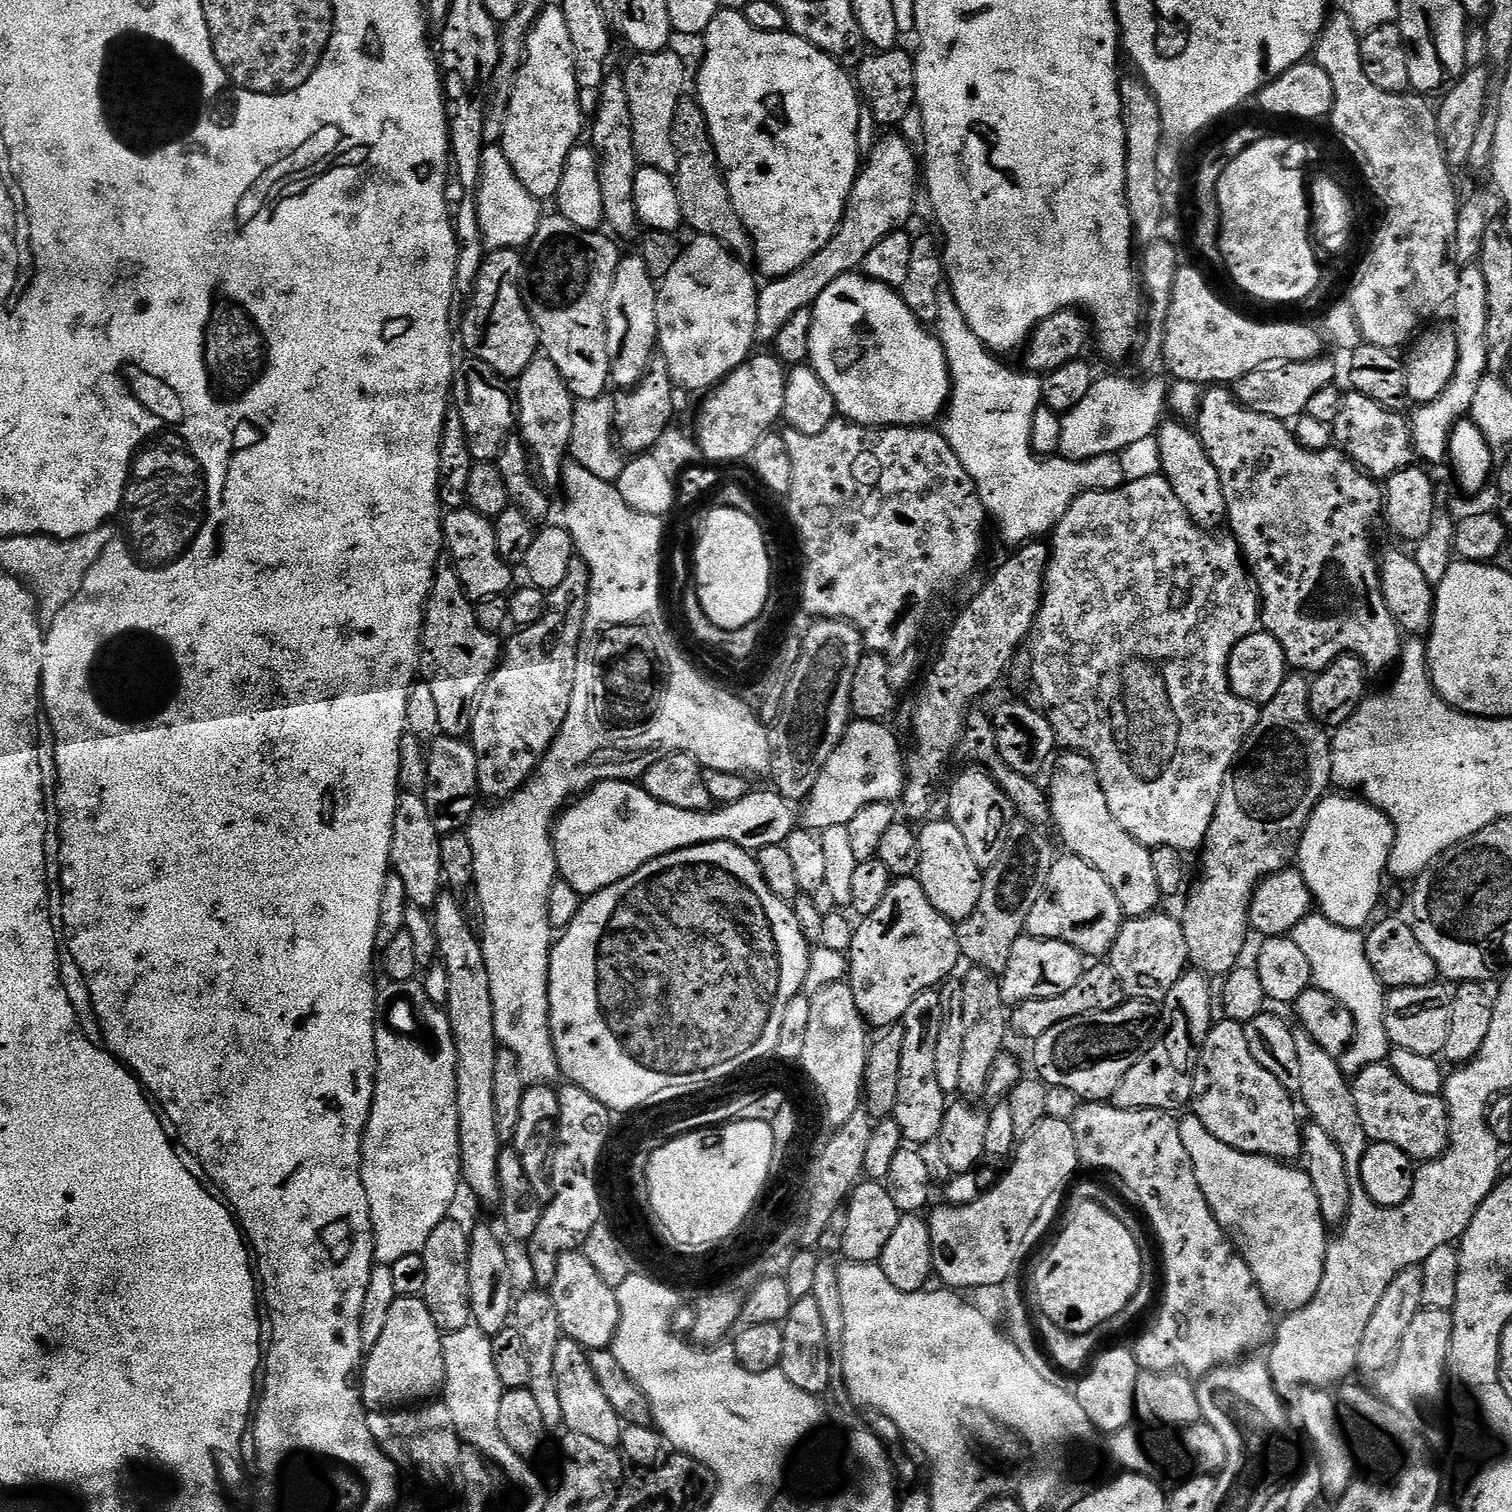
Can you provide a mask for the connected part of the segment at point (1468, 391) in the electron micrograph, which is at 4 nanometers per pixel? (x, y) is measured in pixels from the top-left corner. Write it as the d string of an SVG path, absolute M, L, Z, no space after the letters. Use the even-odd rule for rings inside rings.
M1480 267L1461 269L1458 290L1450 305L1451 312L1451 323L1454 325L1458 346L1458 362L1452 381L1448 383L1447 390L1439 399L1431 400L1429 404L1420 404L1417 412L1410 416L1414 452L1419 459L1421 456L1425 460L1425 465L1440 464L1443 460L1445 463L1449 459L1448 444L1454 426L1471 413L1478 382L1482 382L1482 378L1489 375L1486 326L1490 323L1490 293L1486 288L1486 274L1482 274Z

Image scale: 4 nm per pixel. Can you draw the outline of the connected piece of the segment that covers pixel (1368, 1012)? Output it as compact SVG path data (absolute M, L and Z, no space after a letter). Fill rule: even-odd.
M1310 914L1300 925L1292 929L1290 939L1306 954L1312 967L1312 982L1320 991L1330 994L1354 1018L1356 1037L1347 1052L1339 1057L1340 1068L1346 1074L1355 1074L1372 1064L1383 1064L1389 1059L1390 1041L1384 1025L1384 1001L1386 989L1374 974L1366 958L1364 936L1354 929L1331 924L1319 914Z

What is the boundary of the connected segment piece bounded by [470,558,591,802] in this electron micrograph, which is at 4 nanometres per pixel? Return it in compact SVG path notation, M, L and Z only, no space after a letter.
M573 558L570 562L570 574L566 574L566 582L555 593L544 619L530 629L517 631L517 636L509 644L503 645L502 659L484 687L484 693L476 701L470 743L478 758L478 792L483 799L485 796L490 800L488 802L504 802L515 796L536 775L536 769L551 749L556 735L562 730L573 697L590 586L591 574L587 565L583 560Z

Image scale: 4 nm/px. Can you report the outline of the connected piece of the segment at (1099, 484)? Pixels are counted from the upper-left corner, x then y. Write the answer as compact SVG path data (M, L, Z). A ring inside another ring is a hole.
M967 330L956 332L952 340L943 341L948 373L952 376L952 395L943 417L942 435L949 446L958 454L958 462L970 474L978 490L985 513L996 519L1000 536L1011 546L1023 546L1047 537L1059 524L1070 506L1087 492L1105 492L1121 488L1126 483L1124 464L1119 455L1099 456L1096 460L1065 460L1063 458L1041 458L1032 450L1030 430L1034 414L1042 406L1044 389L1039 375L1011 372L981 342Z

